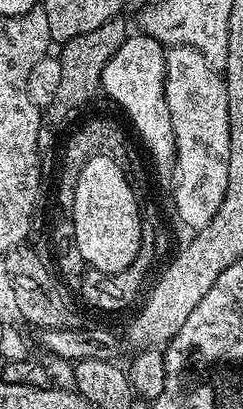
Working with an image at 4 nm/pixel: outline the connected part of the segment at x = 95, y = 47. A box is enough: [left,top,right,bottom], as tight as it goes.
[46,17,130,123]

